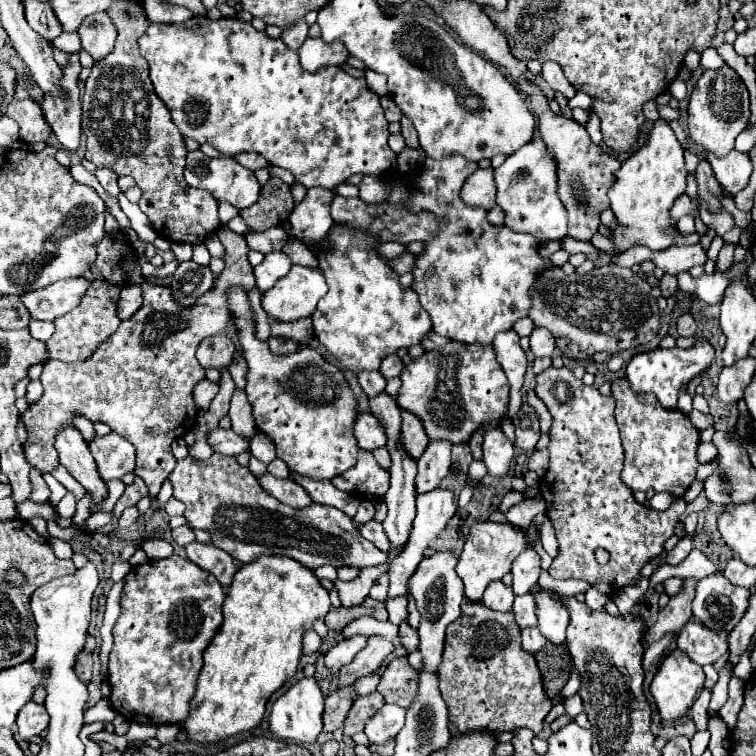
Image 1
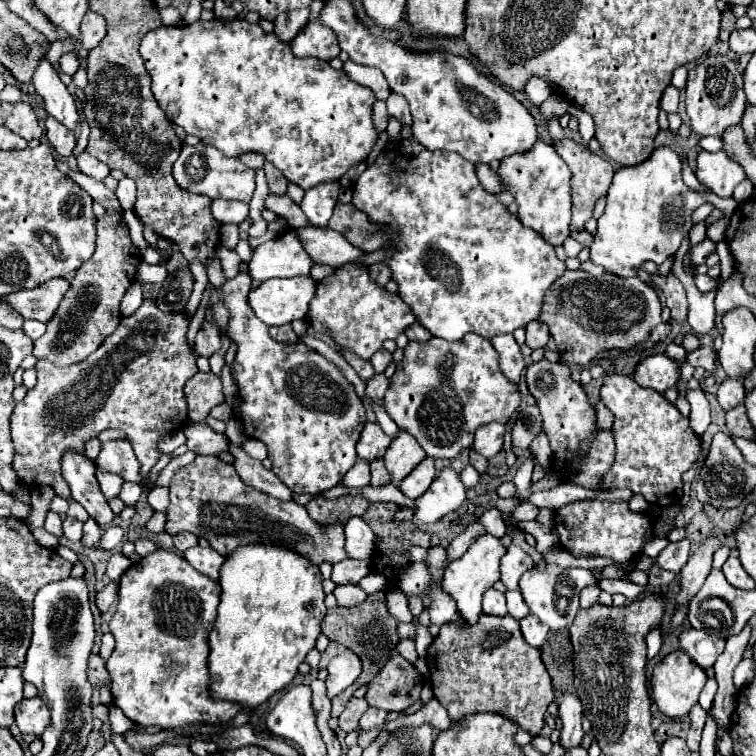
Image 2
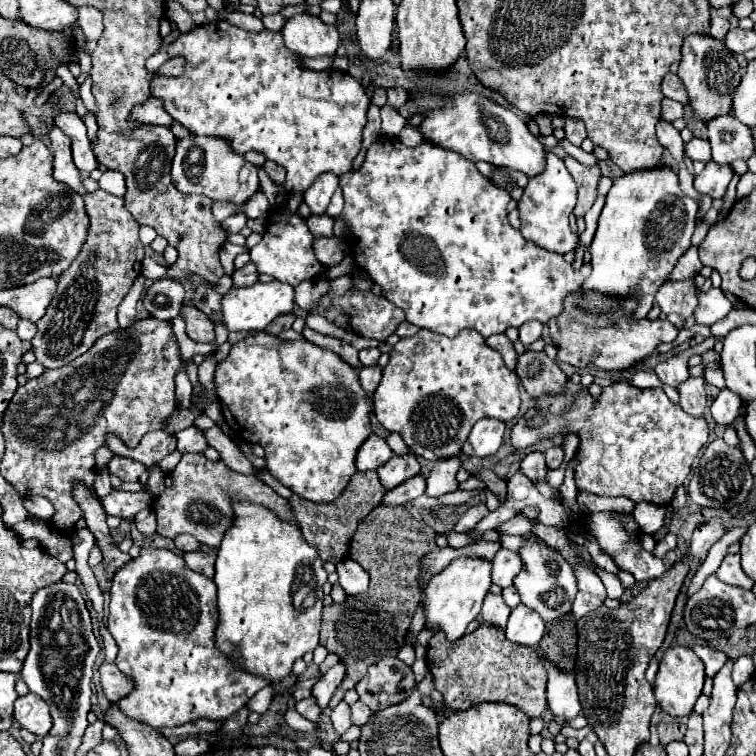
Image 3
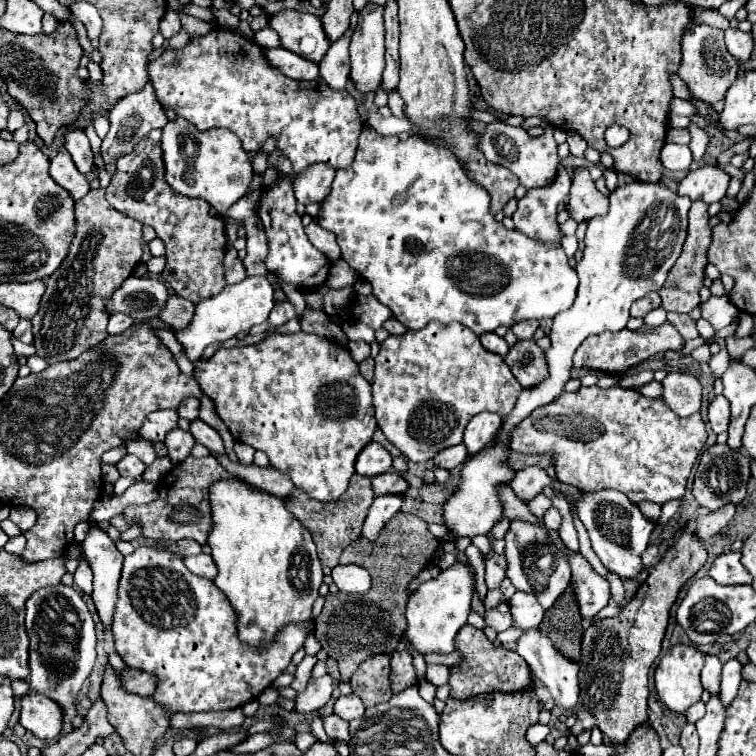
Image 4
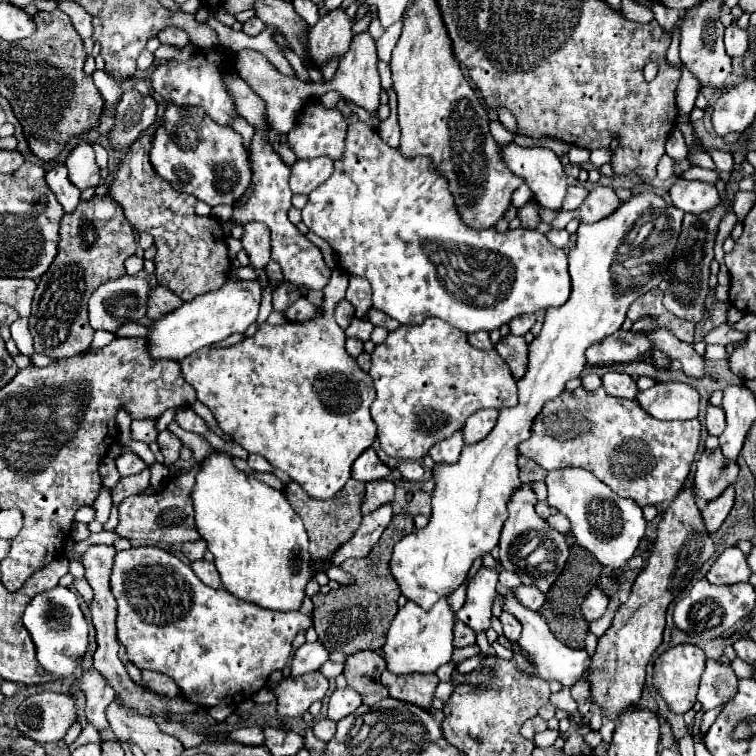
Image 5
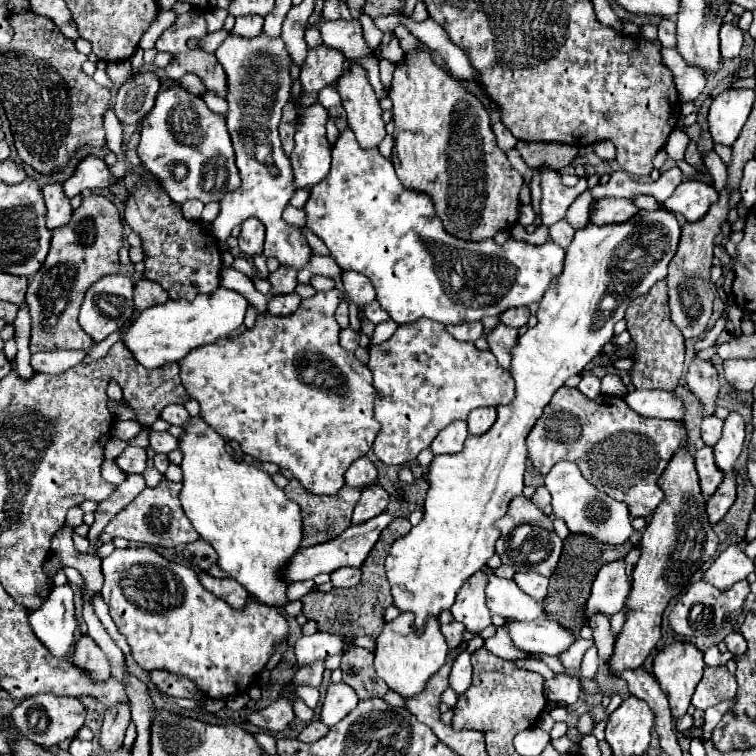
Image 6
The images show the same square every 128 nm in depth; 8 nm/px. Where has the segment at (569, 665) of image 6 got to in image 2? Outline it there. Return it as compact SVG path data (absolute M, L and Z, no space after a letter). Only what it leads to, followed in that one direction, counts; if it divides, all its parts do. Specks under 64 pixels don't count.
M560 694L556 698L558 702L558 710L560 710L560 718L562 718L562 732L560 732L560 746L564 750L570 748L578 748L582 744L584 738L584 730L582 730L582 706L580 700L574 694Z

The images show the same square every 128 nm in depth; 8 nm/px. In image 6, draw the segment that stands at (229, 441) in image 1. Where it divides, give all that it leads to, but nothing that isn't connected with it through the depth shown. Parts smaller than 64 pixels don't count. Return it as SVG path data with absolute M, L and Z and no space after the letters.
M152 432L150 434L150 448L154 452L162 452L162 454L170 454L172 450L178 448L178 438L174 438L168 432Z

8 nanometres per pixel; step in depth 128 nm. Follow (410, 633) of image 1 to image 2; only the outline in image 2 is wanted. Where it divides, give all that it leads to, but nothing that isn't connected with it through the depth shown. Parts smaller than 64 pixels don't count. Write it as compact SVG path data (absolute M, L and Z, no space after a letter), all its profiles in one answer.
M404 638L404 640L400 640L398 646L396 646L396 650L398 650L408 662L414 662L414 660L418 658L418 654L416 654L416 646L414 646L414 640L412 640L412 638Z

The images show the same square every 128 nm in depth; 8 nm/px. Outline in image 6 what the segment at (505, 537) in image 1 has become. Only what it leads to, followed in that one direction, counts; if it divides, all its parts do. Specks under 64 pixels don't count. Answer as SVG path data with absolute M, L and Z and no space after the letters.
M402 612L398 618L388 622L382 630L382 634L376 640L376 652L374 652L374 668L376 674L388 684L390 690L398 692L400 696L414 696L422 692L426 680L436 674L448 656L448 644L444 640L444 634L440 632L440 622L436 616L430 616L426 622L426 628L418 632L414 628L414 614Z

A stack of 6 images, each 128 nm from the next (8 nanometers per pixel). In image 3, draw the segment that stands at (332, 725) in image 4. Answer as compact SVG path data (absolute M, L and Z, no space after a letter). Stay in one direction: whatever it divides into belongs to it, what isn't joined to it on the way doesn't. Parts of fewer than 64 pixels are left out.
M346 702L338 704L334 710L332 710L332 724L334 724L334 730L338 734L344 734L350 726L352 726L352 718L350 718L350 706Z

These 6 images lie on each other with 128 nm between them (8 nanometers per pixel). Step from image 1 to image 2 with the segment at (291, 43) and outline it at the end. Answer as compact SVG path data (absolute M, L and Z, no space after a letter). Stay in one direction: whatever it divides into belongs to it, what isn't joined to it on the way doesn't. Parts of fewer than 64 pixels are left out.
M302 8L302 10L292 10L292 12L284 12L280 16L276 16L274 20L274 34L284 42L284 44L290 44L296 34L308 24L308 8Z

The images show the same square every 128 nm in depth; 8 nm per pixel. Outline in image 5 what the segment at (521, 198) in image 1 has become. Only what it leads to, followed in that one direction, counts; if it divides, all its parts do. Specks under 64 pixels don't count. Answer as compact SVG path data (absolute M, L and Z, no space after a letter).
M532 198L528 204L524 204L518 210L518 220L520 220L520 226L536 230L538 224L540 224L540 204Z

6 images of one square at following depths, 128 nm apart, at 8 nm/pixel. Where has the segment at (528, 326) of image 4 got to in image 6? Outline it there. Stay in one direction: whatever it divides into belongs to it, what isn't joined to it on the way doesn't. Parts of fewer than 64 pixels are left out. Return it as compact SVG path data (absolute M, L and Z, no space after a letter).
M512 308L512 310L504 312L504 316L500 316L500 322L510 328L522 328L528 324L528 318L530 318L528 308Z

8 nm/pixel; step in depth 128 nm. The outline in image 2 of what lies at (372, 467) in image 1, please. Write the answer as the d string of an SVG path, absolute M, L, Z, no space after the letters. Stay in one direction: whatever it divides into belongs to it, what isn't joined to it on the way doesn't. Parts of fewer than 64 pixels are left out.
M358 458L356 464L342 478L342 486L346 488L364 488L370 486L370 462Z

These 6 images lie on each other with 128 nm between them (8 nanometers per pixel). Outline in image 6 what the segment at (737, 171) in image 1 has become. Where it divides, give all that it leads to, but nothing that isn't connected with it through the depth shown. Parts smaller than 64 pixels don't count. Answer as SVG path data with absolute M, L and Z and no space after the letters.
M682 182L674 194L664 202L666 210L682 214L688 222L700 220L712 202L718 200L718 192L714 186L704 182Z

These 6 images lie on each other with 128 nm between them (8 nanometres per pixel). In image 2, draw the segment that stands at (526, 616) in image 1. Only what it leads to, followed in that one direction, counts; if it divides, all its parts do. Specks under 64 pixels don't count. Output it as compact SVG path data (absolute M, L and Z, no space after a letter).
M506 592L506 602L508 602L508 614L514 616L516 620L522 620L530 614L520 592Z

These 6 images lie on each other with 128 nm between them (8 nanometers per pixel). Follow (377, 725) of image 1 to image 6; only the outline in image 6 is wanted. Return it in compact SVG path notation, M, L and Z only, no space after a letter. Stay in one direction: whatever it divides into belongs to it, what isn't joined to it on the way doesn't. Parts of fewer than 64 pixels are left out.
M344 682L330 684L322 710L320 710L320 720L328 726L334 726L344 716L348 716L348 712L352 712L356 708L356 704L358 704L358 696L348 684L344 684Z

